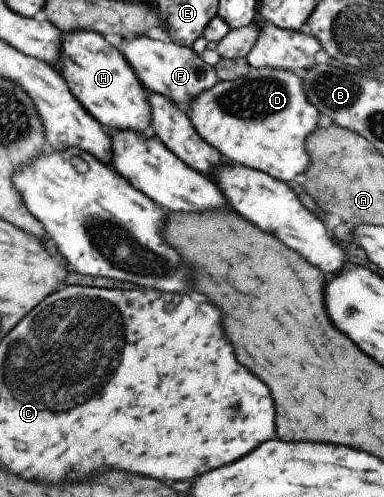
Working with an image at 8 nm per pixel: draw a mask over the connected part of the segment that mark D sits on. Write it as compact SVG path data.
M251 68L251 70L247 73L246 76L241 78L236 78L232 81L224 81L218 80L214 87L207 89L206 91L199 93L185 108L189 120L192 122L194 129L198 132L198 135L202 137L204 141L208 145L214 146L214 149L217 149L222 157L229 163L234 164L242 164L246 167L263 171L272 177L275 177L277 180L280 181L290 181L293 180L296 175L300 175L300 173L304 173L306 168L309 168L311 159L308 157L308 153L306 153L306 149L304 149L304 137L314 129L314 127L318 127L317 119L318 111L306 101L306 94L303 92L303 81L301 80L301 74L291 72L290 70L286 69L278 69L278 68Z

